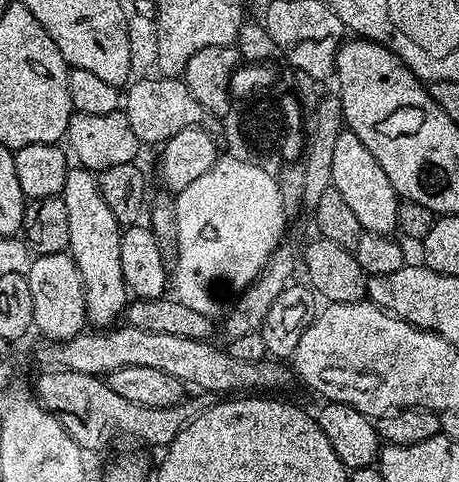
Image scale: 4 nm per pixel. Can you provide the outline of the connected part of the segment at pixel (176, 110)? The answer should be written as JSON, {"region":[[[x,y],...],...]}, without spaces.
{"region":[[[153,76],[154,78],[135,79],[124,92],[122,112],[128,116],[128,124],[139,143],[165,143],[176,132],[188,126],[199,126],[207,121],[206,110],[191,93],[183,79],[176,76]]]}

